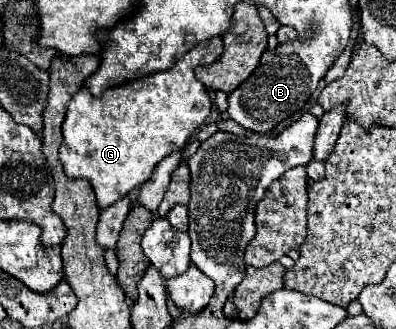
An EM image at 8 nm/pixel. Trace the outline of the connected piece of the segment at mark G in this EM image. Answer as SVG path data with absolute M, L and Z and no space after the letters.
M215 36L203 44L197 44L191 52L187 52L181 60L173 64L173 68L165 72L153 72L127 84L107 88L99 98L91 96L85 86L81 86L69 106L63 122L63 144L59 148L59 158L63 162L65 174L69 178L87 178L95 190L99 208L111 206L121 196L127 196L139 184L151 178L155 166L169 154L181 150L193 136L193 132L207 120L211 114L211 98L207 88L195 78L195 68L213 64L223 54L223 40Z

